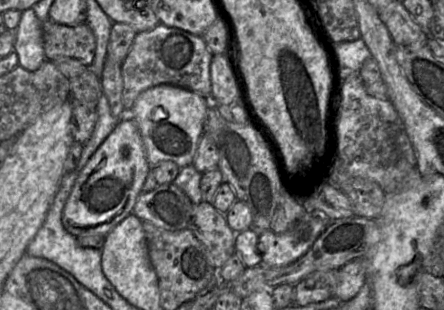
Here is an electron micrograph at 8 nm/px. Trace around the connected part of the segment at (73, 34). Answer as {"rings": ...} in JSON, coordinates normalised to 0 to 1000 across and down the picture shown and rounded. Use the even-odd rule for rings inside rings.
{"rings":[[[106,58],[95,71],[104,190],[122,197],[158,184],[203,213],[216,168],[216,126],[194,71],[151,84]]]}

